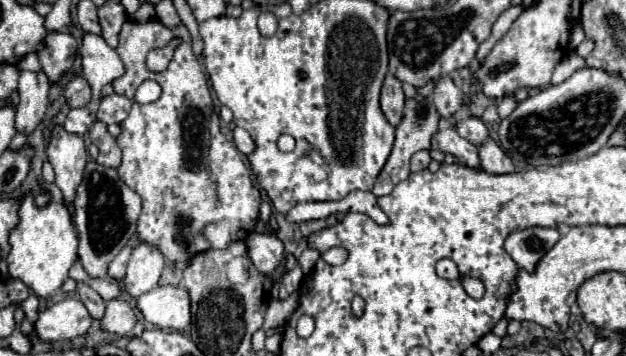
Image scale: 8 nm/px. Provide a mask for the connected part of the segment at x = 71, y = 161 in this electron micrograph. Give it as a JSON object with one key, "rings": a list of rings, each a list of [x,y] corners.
{"rings":[[[54,125],[46,155],[54,167],[56,185],[62,189],[64,201],[74,201],[76,185],[82,181],[84,165],[88,161],[88,149],[82,135],[68,133],[64,125]]]}

